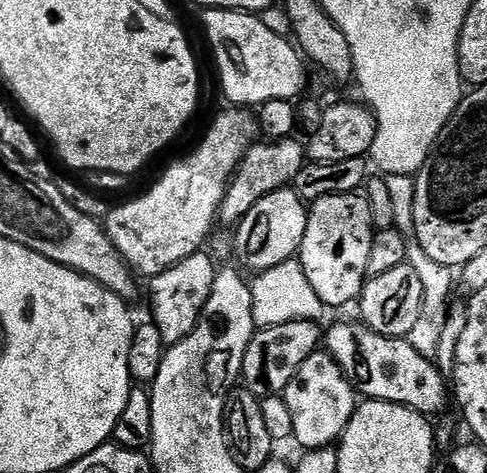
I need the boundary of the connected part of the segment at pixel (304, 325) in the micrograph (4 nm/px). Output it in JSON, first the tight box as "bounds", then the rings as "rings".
{"bounds":[241,320,323,399],"rings":[[[314,320],[287,321],[287,325],[271,325],[253,332],[251,345],[247,345],[247,357],[243,357],[241,379],[244,390],[251,392],[258,399],[266,399],[268,395],[281,395],[295,373],[299,373],[299,365],[307,361],[322,346],[323,331],[317,328]]]}

